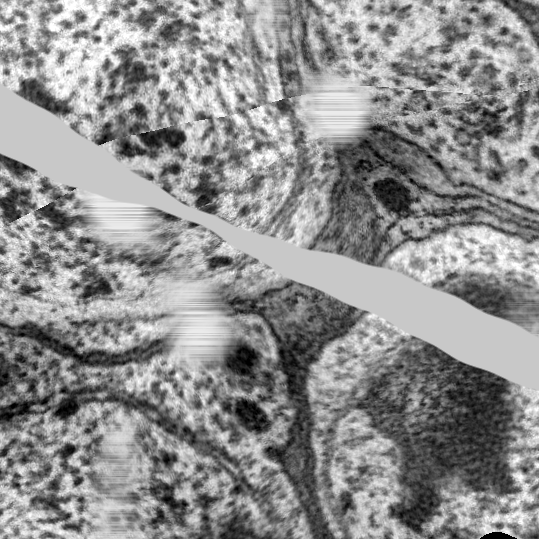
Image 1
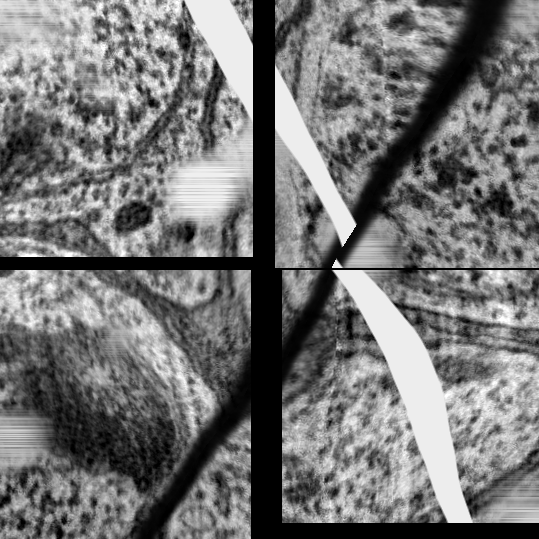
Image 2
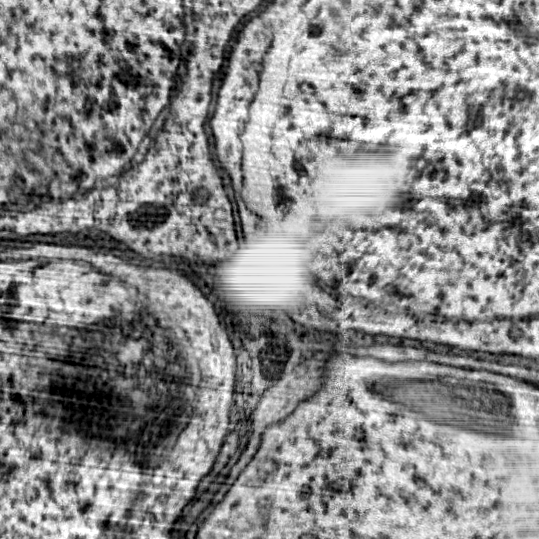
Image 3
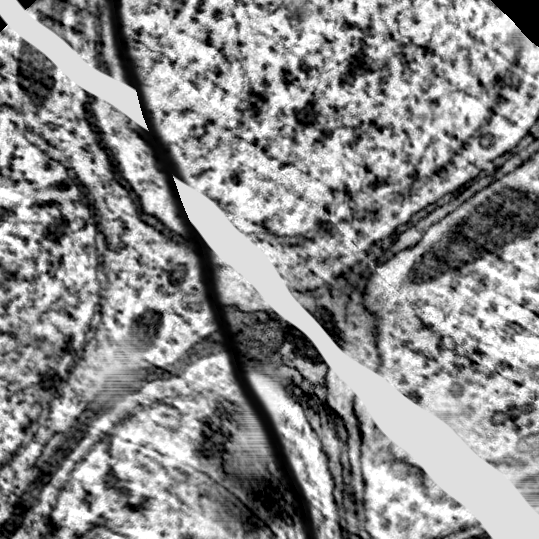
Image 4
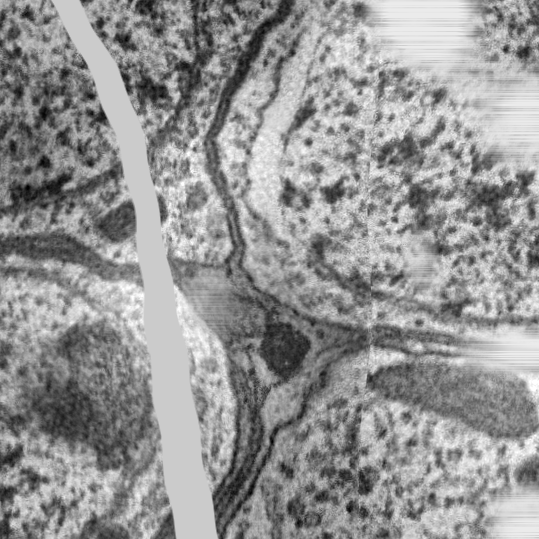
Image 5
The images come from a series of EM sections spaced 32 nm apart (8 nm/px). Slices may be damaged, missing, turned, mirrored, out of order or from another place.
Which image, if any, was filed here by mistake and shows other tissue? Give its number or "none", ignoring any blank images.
none

